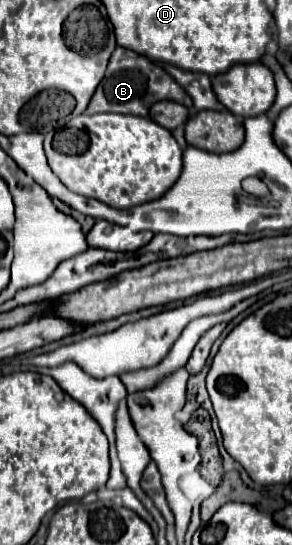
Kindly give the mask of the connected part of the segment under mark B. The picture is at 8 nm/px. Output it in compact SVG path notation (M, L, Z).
M116 48L108 68L106 68L106 76L102 78L102 82L98 84L98 90L94 92L86 114L98 114L98 112L120 112L120 114L134 114L134 116L148 116L148 110L154 102L160 100L174 100L182 106L186 106L192 114L194 104L192 98L184 92L182 86L178 86L174 82L172 76L168 76L160 66L156 66L152 60L148 60L142 54L136 54L134 50L128 48Z

